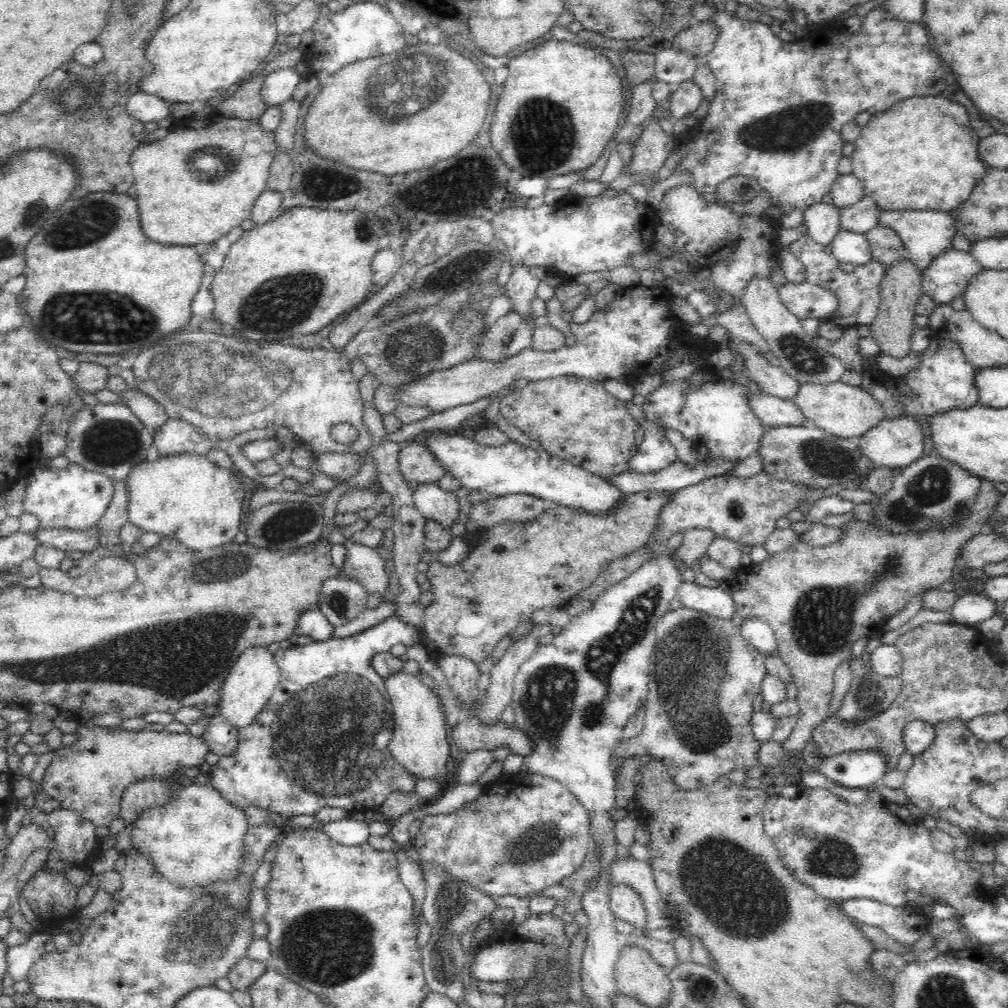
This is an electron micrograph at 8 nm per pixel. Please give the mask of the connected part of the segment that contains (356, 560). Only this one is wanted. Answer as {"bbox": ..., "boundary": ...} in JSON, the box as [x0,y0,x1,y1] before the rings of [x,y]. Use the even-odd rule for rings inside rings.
{"bbox":[342,538,388,593],"boundary":[[[351,538],[344,540],[345,560],[342,575],[357,581],[368,593],[384,593],[388,589],[385,561],[380,557],[377,547],[356,543]]]}

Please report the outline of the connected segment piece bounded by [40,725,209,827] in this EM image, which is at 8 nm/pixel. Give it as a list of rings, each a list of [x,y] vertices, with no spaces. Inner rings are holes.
[[[78,726],[78,740],[56,752],[40,782],[42,794],[60,803],[63,810],[72,810],[95,827],[108,827],[120,815],[121,795],[134,782],[143,778],[160,779],[172,776],[178,768],[198,766],[206,760],[209,747],[202,737],[169,733],[144,728],[129,732],[119,727]]]

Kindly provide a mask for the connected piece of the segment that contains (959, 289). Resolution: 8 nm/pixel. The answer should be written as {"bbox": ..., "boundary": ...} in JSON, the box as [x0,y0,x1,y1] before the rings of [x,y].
{"bbox":[922,250,982,305],"boundary":[[[944,250],[922,272],[923,294],[932,297],[936,305],[951,304],[956,295],[964,295],[970,278],[982,268],[968,252]]]}

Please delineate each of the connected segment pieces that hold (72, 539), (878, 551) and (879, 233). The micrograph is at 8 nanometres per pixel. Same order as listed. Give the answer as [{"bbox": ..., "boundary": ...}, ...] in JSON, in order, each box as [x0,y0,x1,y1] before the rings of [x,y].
[{"bbox":[32,526,98,552],"boundary":[[[39,526],[32,531],[32,537],[36,537],[38,544],[52,546],[58,550],[90,552],[98,542],[98,535],[94,532],[96,532],[96,527],[90,527],[86,530],[68,530],[64,527],[51,529]]]},{"bbox":[726,479,1002,757],"boundary":[[[980,479],[979,491],[977,499],[974,501],[970,516],[962,519],[959,523],[956,523],[953,527],[947,526],[941,529],[930,529],[929,531],[920,532],[907,532],[907,533],[890,533],[890,531],[882,531],[880,529],[874,529],[870,526],[870,523],[866,521],[860,521],[855,517],[850,518],[846,522],[843,522],[840,526],[840,538],[832,544],[826,544],[826,546],[810,546],[809,544],[802,543],[802,541],[793,541],[793,545],[787,547],[781,552],[774,553],[766,557],[760,563],[752,563],[749,566],[742,566],[735,578],[726,585],[727,590],[731,594],[734,601],[735,611],[743,619],[744,618],[760,618],[765,620],[774,631],[774,638],[776,639],[776,654],[780,656],[782,662],[788,667],[790,676],[792,678],[792,687],[794,689],[792,698],[798,703],[800,707],[800,714],[797,715],[797,725],[790,733],[790,736],[782,743],[782,751],[786,755],[792,753],[792,757],[795,754],[800,754],[804,747],[811,741],[811,736],[815,728],[828,717],[830,698],[832,698],[832,688],[834,686],[834,672],[835,670],[848,658],[850,658],[850,652],[853,644],[858,640],[866,640],[868,637],[879,635],[881,633],[882,626],[887,622],[887,619],[897,613],[899,610],[906,608],[906,605],[917,594],[928,590],[932,587],[941,586],[943,583],[950,582],[950,580],[956,579],[957,571],[957,557],[960,548],[970,540],[974,535],[984,530],[983,526],[989,520],[989,518],[995,513],[997,509],[1000,497],[1002,493],[996,489],[995,483],[986,479]]]},{"bbox":[864,225,907,266],"boundary":[[[876,225],[864,235],[870,245],[870,260],[872,261],[890,266],[907,256],[907,248],[900,241],[900,237],[896,235],[896,231],[890,227]]]}]

